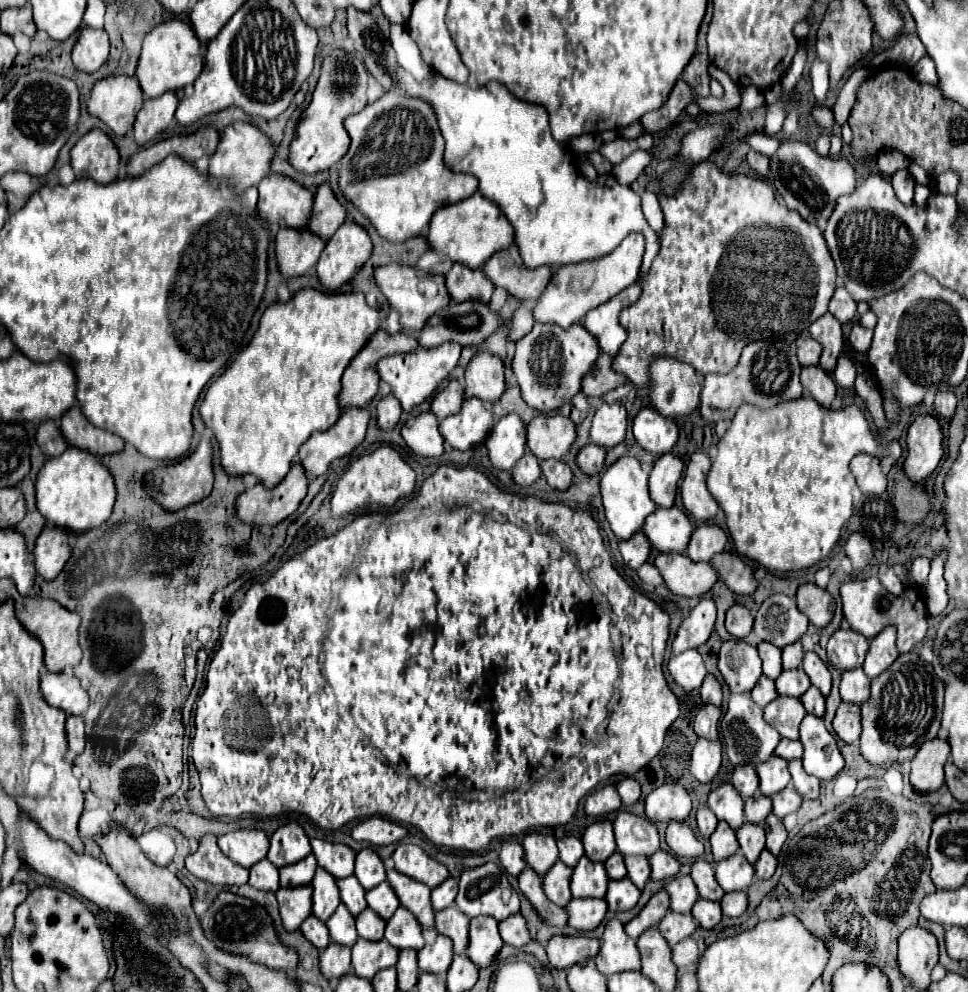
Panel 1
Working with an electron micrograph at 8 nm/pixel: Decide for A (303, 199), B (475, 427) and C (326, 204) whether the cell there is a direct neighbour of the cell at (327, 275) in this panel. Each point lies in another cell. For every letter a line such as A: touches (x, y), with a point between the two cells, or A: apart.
A: apart
B: apart
C: touches (335, 231)

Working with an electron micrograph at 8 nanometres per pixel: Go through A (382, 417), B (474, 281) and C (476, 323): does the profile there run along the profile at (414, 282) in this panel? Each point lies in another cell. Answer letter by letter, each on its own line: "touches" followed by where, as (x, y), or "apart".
A: apart
B: touches (446, 287)
C: touches (434, 313)

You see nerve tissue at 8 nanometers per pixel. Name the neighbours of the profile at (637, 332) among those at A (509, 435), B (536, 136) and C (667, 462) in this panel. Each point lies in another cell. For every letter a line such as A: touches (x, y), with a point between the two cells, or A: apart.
A: apart
B: touches (654, 257)
C: apart

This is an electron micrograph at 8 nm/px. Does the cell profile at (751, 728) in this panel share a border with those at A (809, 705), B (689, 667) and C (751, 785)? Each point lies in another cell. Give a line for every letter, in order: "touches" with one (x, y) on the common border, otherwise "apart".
A: apart
B: apart
C: touches (745, 763)

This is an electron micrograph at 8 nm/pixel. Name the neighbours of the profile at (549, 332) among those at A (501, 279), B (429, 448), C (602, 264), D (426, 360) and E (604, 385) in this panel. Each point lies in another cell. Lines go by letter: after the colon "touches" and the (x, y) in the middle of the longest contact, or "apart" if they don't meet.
A: apart
B: apart
C: touches (558, 325)
D: apart
E: touches (588, 371)

